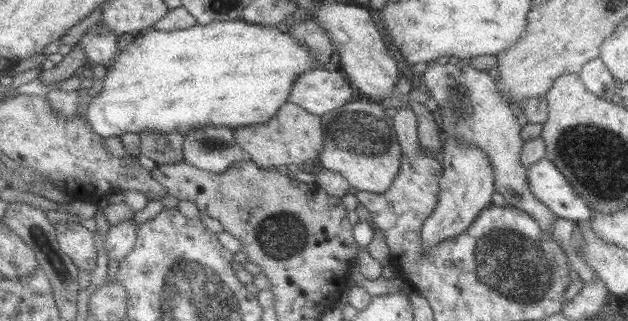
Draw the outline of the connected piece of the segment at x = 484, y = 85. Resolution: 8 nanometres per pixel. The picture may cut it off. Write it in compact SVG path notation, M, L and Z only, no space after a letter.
M451 60L445 65L430 66L426 68L422 77L424 78L424 85L427 87L427 93L430 93L432 99L436 101L432 109L438 123L443 126L441 128L442 133L446 133L446 136L454 134L459 142L480 148L487 155L487 159L491 161L495 191L504 197L508 205L526 213L532 220L538 222L540 229L543 229L543 232L546 232L553 239L550 222L558 218L541 201L531 195L527 188L527 167L519 163L519 153L523 144L519 136L521 127L512 114L511 108L508 107L510 103L501 95L500 91L497 91L494 79L486 71L476 70L468 66L465 61L459 60Z

